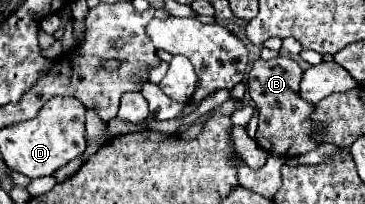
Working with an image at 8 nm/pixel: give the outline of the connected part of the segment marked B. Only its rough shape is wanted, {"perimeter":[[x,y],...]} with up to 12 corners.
{"perimeter":[[258,58],[248,92],[256,142],[296,158],[318,146],[298,96],[302,68]]}

